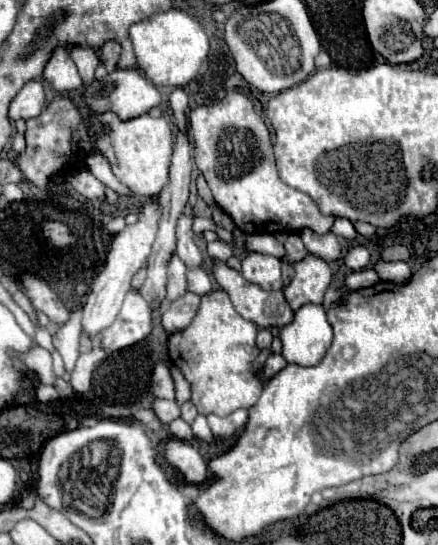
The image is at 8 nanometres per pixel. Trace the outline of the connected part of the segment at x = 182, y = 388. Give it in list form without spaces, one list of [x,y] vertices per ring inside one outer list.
[[[167,362],[167,364],[169,364],[171,374],[173,374],[173,378],[175,378],[175,386],[177,386],[177,402],[183,404],[185,400],[191,398],[191,384],[185,380],[185,376],[181,374],[181,370],[179,370],[175,364],[171,364],[171,362]]]

